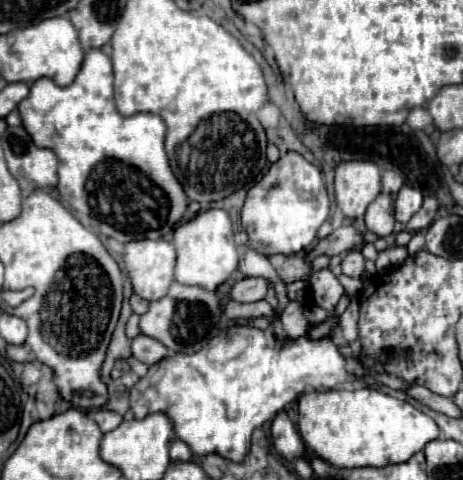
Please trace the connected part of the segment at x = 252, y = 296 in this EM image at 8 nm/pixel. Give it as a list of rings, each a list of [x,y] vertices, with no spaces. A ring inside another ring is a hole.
[[[244,278],[230,290],[230,298],[236,302],[258,302],[266,296],[268,282],[264,278]]]

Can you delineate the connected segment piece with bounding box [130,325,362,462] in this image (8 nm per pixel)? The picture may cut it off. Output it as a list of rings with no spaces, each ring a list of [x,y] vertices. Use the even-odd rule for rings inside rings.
[[[235,325],[222,331],[208,342],[202,350],[193,354],[183,352],[173,357],[156,362],[148,370],[148,390],[146,390],[146,376],[138,380],[138,384],[130,392],[130,408],[134,410],[136,418],[144,418],[146,414],[164,412],[174,422],[176,436],[184,440],[190,450],[198,456],[206,454],[220,454],[230,458],[232,462],[240,462],[248,448],[250,436],[254,428],[260,428],[266,420],[272,420],[278,412],[297,399],[306,390],[320,390],[320,388],[334,388],[340,382],[356,382],[362,374],[348,370],[348,358],[340,352],[340,346],[334,338],[318,338],[312,340],[308,334],[296,340],[276,340],[276,336],[258,330],[248,325]]]

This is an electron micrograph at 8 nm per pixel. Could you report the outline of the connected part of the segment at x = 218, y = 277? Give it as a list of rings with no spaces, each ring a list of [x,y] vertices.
[[[206,210],[194,216],[190,222],[180,224],[174,230],[176,248],[176,270],[174,278],[188,286],[202,286],[206,290],[218,290],[238,268],[238,250],[234,242],[230,214],[226,210]]]

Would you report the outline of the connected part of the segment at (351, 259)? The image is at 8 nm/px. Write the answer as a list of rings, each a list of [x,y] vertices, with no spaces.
[[[350,250],[348,254],[344,254],[344,258],[342,258],[342,274],[352,276],[352,278],[364,276],[364,256],[362,256],[360,250]]]

